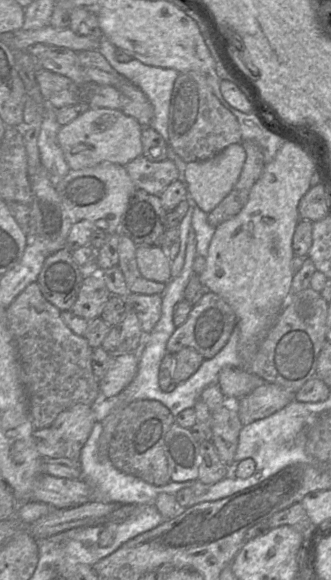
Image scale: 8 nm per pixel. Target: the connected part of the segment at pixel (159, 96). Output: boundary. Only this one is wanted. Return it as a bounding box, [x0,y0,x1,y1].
[98,39,179,145]

